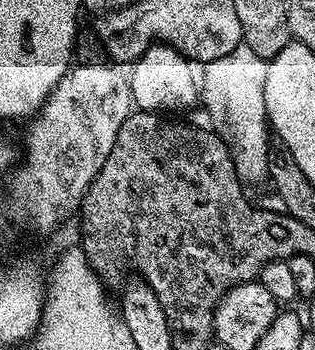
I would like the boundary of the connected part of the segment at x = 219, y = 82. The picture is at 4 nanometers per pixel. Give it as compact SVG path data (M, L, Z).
M243 43L230 55L222 55L222 59L214 59L203 66L202 71L202 97L208 100L208 105L216 113L224 116L228 124L229 133L226 133L231 148L236 149L234 164L236 173L241 182L260 181L269 176L268 163L268 137L270 126L268 112L266 111L266 75L268 74L268 61L254 55L250 47Z

